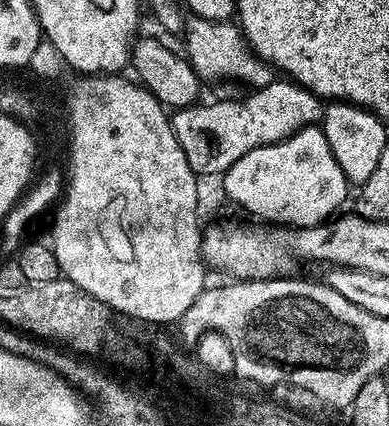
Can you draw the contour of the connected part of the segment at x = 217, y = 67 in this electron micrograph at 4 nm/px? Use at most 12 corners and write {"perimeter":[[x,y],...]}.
{"perimeter":[[193,16],[184,57],[206,83],[278,81],[240,25]]}

